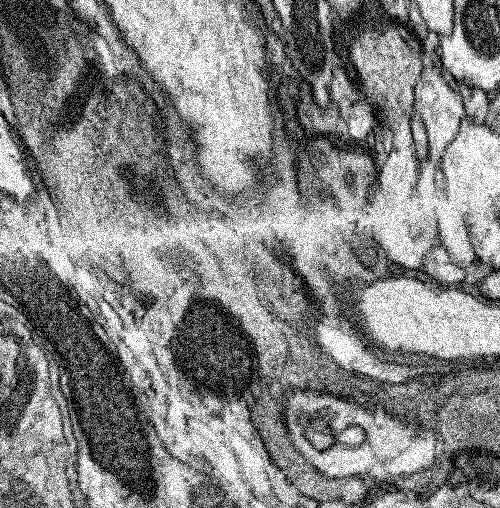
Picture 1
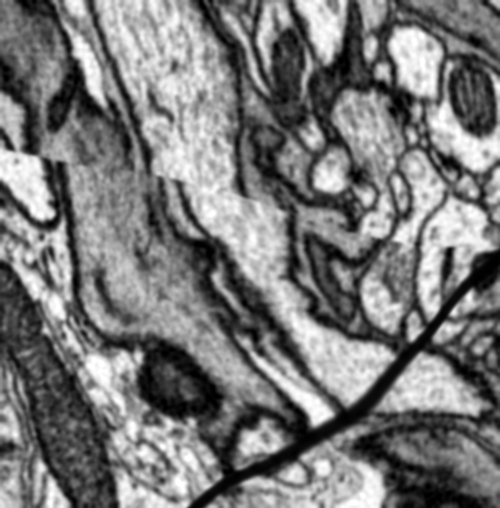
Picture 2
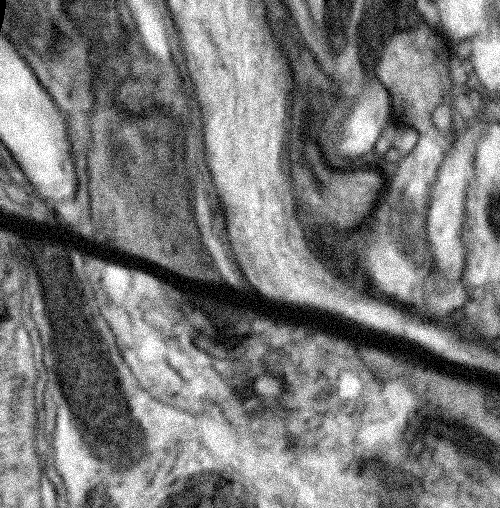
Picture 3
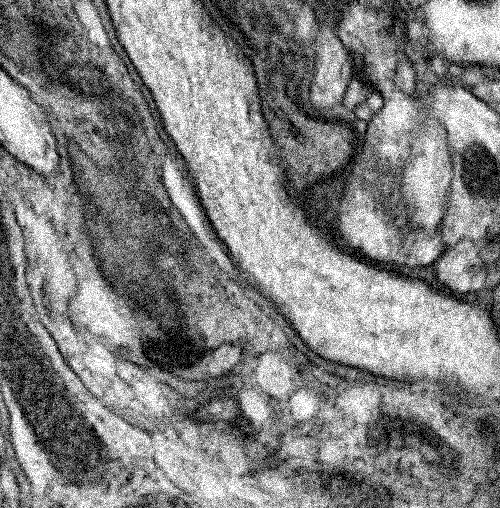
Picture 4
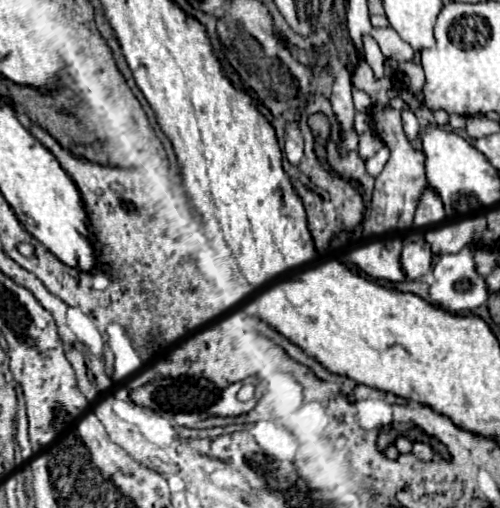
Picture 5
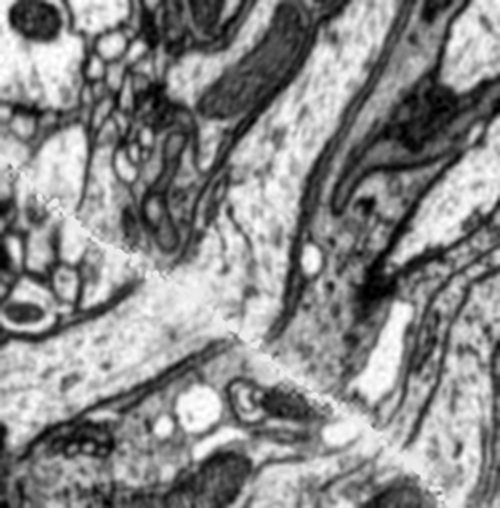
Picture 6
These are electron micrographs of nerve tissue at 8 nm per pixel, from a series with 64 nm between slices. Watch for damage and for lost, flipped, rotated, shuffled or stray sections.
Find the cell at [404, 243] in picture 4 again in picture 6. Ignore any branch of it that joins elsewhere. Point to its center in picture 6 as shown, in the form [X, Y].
[65, 284]

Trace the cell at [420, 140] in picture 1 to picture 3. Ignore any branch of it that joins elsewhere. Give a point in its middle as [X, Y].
[443, 117]

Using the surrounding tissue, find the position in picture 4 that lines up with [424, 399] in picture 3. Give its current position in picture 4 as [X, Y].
[381, 412]

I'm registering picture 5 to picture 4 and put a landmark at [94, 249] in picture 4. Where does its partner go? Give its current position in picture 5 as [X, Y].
[124, 328]

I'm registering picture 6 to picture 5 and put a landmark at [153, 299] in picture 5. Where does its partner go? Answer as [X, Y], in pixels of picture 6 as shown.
[369, 286]

